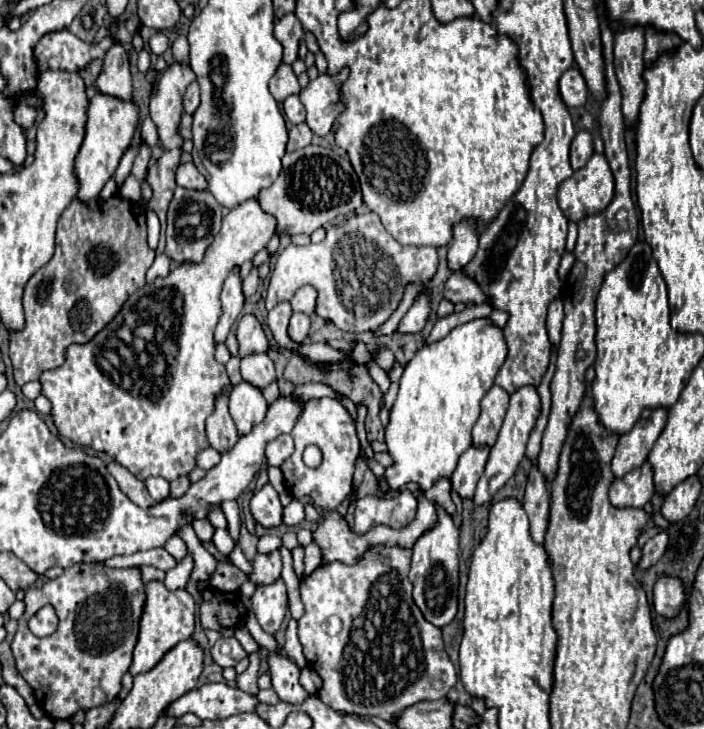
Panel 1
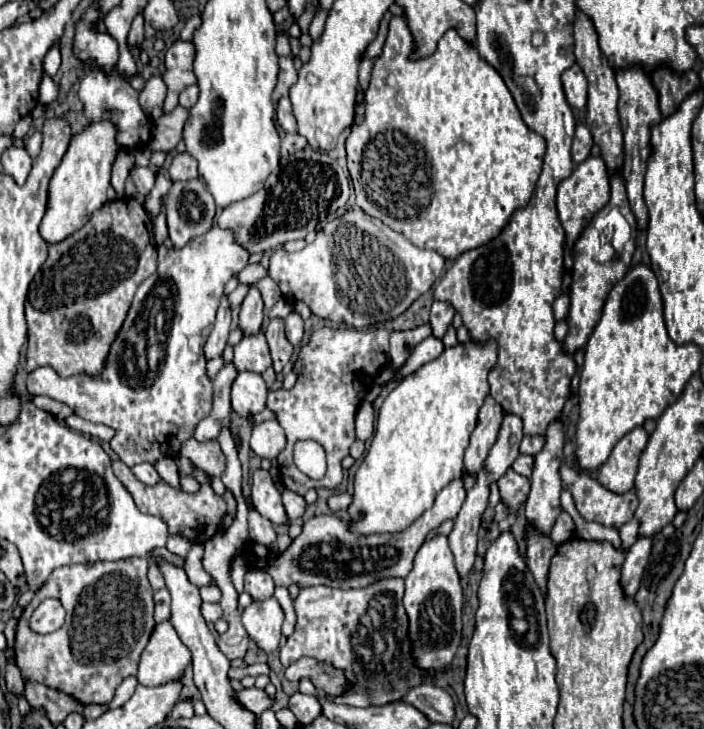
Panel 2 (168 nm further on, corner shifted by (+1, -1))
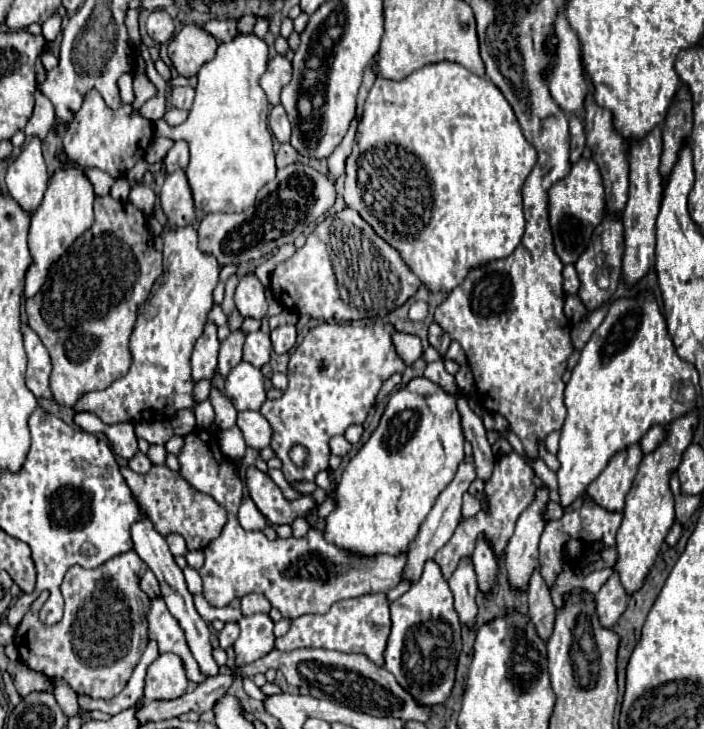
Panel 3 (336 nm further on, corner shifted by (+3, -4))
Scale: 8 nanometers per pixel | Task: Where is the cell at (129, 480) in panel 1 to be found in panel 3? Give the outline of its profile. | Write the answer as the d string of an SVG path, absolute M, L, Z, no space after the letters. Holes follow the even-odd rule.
M153 465L149 473L137 475L129 471L129 467L121 467L121 475L125 477L129 489L133 491L133 497L137 499L143 515L153 523L155 531L163 537L177 533L185 539L189 551L207 547L223 529L227 523L227 511L211 497L195 487L191 487L179 473L171 471L169 467Z

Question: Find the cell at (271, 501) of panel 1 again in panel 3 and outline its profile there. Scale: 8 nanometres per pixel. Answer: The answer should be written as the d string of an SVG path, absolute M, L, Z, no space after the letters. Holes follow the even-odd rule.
M255 465L247 469L245 481L249 487L249 495L255 501L257 509L275 527L283 523L293 523L295 517L305 517L315 507L309 495L303 495L297 501L287 501L281 489L271 481L271 477L261 473Z

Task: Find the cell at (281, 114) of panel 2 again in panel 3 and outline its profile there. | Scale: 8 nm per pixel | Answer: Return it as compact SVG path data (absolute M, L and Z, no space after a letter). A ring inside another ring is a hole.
M275 105L269 113L269 127L273 131L273 135L277 137L279 143L287 143L291 139L291 123L287 119L287 113L283 109L283 105Z

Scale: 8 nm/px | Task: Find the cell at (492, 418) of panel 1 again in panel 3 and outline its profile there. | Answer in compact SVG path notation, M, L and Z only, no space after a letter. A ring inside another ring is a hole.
M467 455L467 457L463 459L463 463L459 465L453 481L451 481L451 483L445 487L445 491L437 497L437 503L433 505L433 511L427 515L427 519L423 521L423 525L421 525L415 541L411 543L411 547L409 547L409 561L407 561L403 579L417 581L419 575L421 575L421 571L423 571L423 563L425 563L427 559L431 559L431 557L451 539L451 535L455 533L455 529L457 529L457 525L459 525L459 519L461 519L461 497L463 497L463 493L467 491L467 487L471 485L473 479L475 479L475 459L473 459L473 455Z

